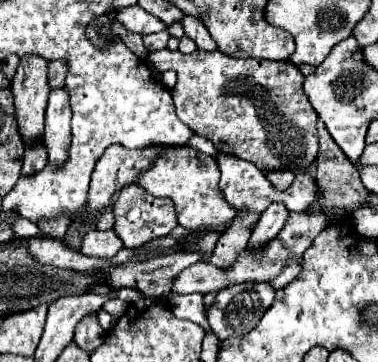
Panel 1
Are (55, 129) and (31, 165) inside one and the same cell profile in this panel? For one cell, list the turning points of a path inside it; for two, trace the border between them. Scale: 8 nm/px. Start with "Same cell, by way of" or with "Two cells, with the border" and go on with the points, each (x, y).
Two cells, with the border (43, 138), (46, 152), (48, 154), (49, 165)

